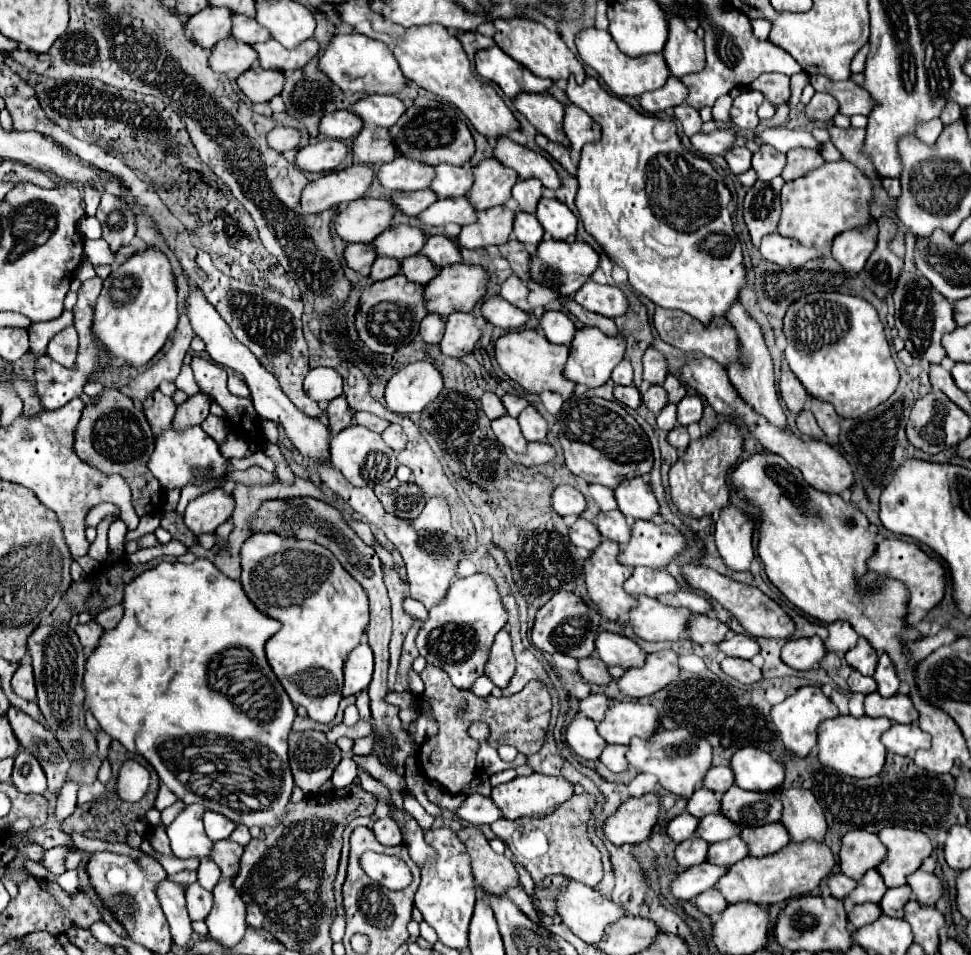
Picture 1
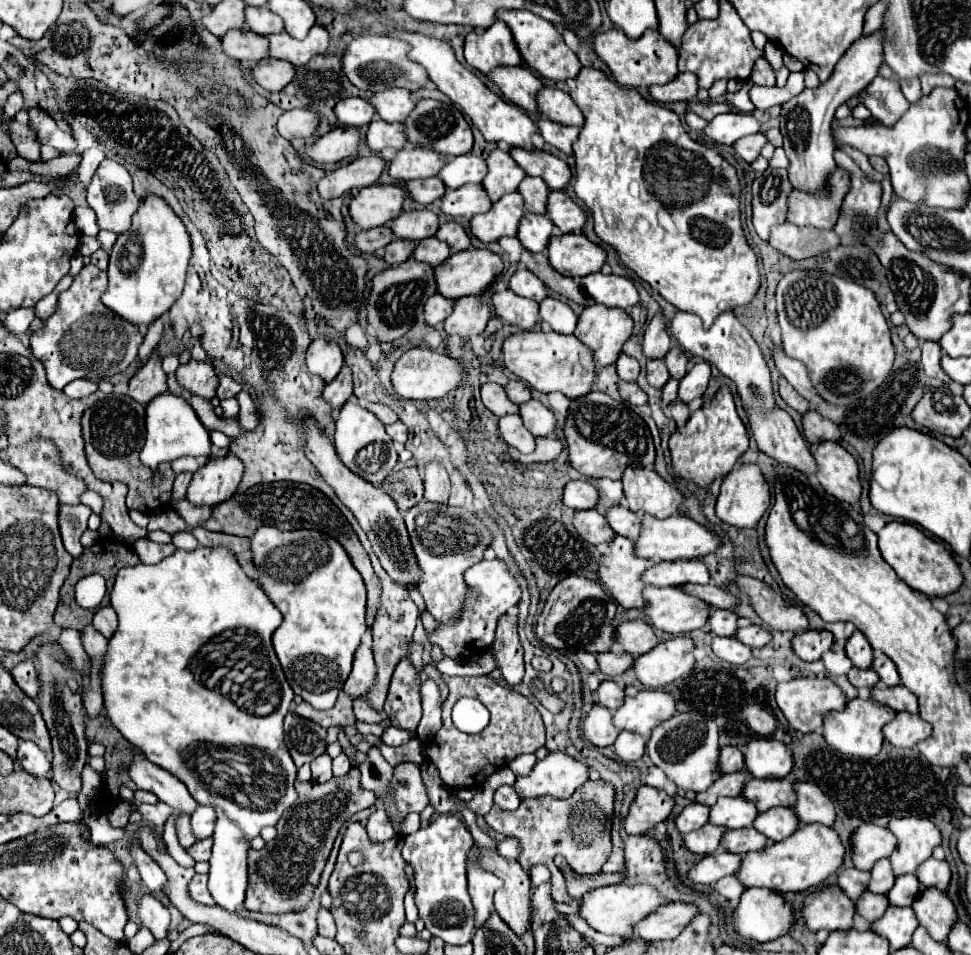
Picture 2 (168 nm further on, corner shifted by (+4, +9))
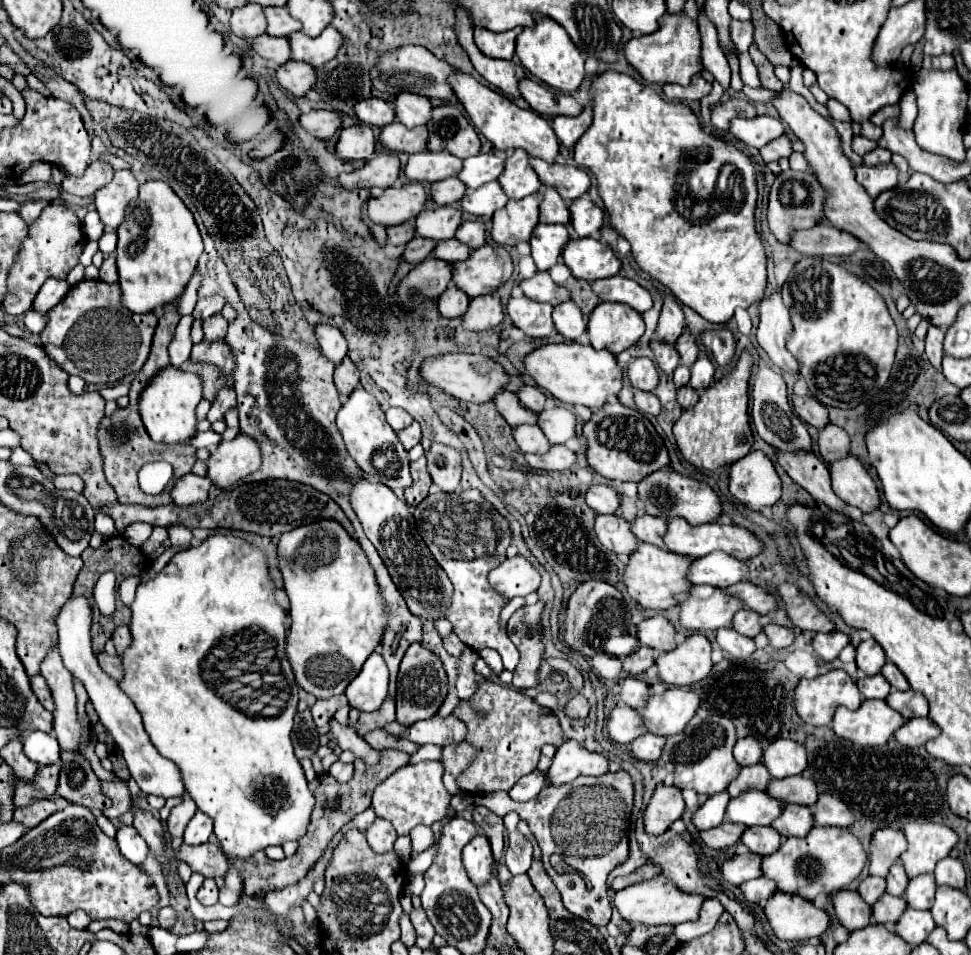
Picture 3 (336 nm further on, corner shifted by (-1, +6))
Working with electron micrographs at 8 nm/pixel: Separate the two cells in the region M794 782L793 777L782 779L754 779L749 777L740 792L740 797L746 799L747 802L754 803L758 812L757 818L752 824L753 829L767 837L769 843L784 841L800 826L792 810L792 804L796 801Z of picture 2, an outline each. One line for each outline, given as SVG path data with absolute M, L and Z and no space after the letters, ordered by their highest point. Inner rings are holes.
M793 777L782 779L754 779L744 783L740 797L754 803L758 814L773 807L792 807L796 801Z
M773 807L757 814L752 827L767 837L768 842L784 841L800 826L792 807Z

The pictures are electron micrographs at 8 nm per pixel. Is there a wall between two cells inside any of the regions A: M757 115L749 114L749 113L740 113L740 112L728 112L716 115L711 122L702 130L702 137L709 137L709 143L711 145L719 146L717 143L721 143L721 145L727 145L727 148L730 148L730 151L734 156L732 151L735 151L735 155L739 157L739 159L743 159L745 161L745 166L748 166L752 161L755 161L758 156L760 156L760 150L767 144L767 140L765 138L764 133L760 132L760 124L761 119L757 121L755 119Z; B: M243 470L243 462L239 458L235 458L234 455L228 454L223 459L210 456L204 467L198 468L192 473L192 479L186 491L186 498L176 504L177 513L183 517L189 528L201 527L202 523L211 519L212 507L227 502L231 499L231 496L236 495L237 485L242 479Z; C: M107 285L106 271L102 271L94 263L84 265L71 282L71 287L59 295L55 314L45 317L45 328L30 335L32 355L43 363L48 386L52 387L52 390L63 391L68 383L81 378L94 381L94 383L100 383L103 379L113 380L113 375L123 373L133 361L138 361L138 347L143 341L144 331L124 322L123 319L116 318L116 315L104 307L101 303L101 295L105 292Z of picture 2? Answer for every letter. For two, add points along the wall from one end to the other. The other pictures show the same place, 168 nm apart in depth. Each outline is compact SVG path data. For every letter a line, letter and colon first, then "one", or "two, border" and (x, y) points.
A: two, border (759, 132), (739, 137), (730, 148)
B: two, border (185, 500), (196, 506), (205, 505), (211, 508)
C: one

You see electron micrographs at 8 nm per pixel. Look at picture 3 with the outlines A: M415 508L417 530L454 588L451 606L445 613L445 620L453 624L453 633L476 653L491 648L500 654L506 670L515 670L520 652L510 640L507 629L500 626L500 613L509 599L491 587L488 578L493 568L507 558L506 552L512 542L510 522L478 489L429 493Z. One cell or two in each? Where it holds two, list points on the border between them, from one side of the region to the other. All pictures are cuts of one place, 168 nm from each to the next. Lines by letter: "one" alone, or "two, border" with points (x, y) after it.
A: one

